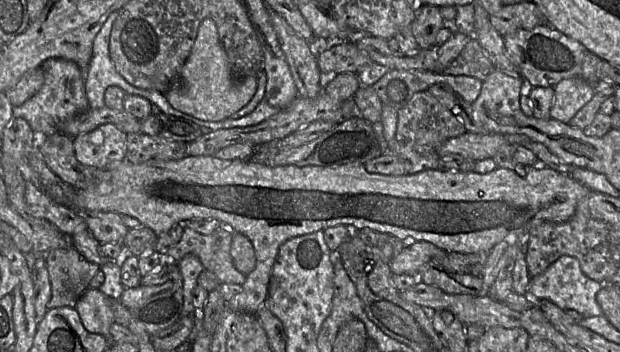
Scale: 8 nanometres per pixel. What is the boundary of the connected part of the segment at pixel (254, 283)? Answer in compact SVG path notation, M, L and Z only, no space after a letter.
M188 156L180 160L152 159L140 164L133 164L127 159L125 159L117 163L112 163L105 169L100 169L108 170L110 172L110 178L108 180L103 180L102 182L98 183L94 188L76 190L75 193L73 192L74 188L70 185L67 186L62 184L59 186L47 186L43 188L37 174L28 164L27 159L21 159L18 168L22 173L25 181L34 182L51 198L68 207L74 208L76 211L102 211L118 213L120 215L129 215L139 220L144 227L153 230L158 236L166 234L167 232L170 231L172 227L174 227L177 224L188 223L192 220L209 220L209 219L219 220L223 226L226 226L231 231L245 235L253 244L256 255L256 265L253 271L247 275L245 282L241 285L242 290L229 301L227 307L236 313L253 313L253 314L256 314L259 308L265 303L268 293L271 272L278 255L279 247L288 239L305 234L315 233L318 231L324 231L329 227L344 225L353 230L371 229L380 233L387 233L405 243L429 242L447 253L490 252L491 249L496 244L503 240L507 242L521 243L524 240L525 236L528 234L529 230L542 222L562 223L568 221L574 215L578 203L591 191L585 185L574 180L569 174L560 173L544 165L534 165L534 166L516 165L515 168L512 169L497 167L493 171L487 173L477 173L475 171L463 172L461 170L442 171L439 169L427 169L415 174L391 176L368 173L365 170L364 165L358 162L338 167L319 167L319 166L297 167L293 165L270 167L264 164L259 164L258 162L253 161L251 159L246 160L236 159L229 161L219 159L215 156Z

